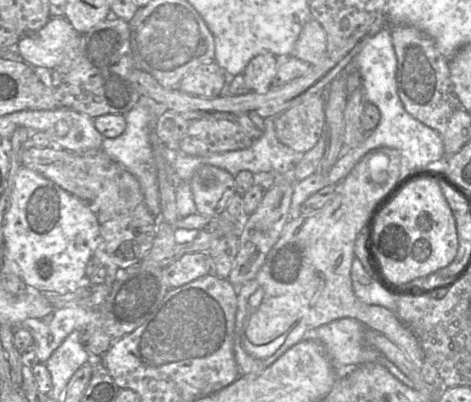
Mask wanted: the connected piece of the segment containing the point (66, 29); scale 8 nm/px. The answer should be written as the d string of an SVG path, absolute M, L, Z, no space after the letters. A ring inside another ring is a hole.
M64 16L51 17L41 30L20 38L17 48L24 62L52 70L63 60L67 43L78 35Z

